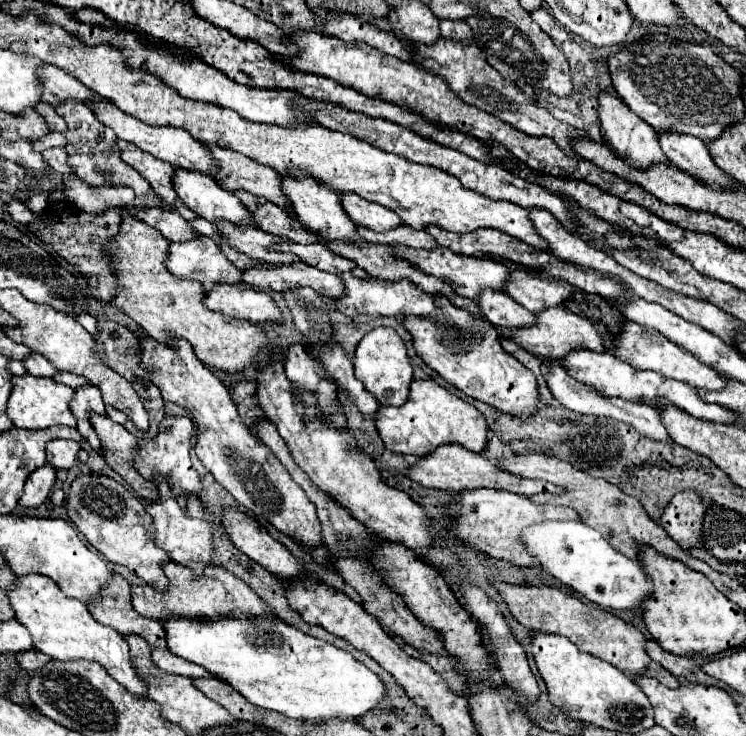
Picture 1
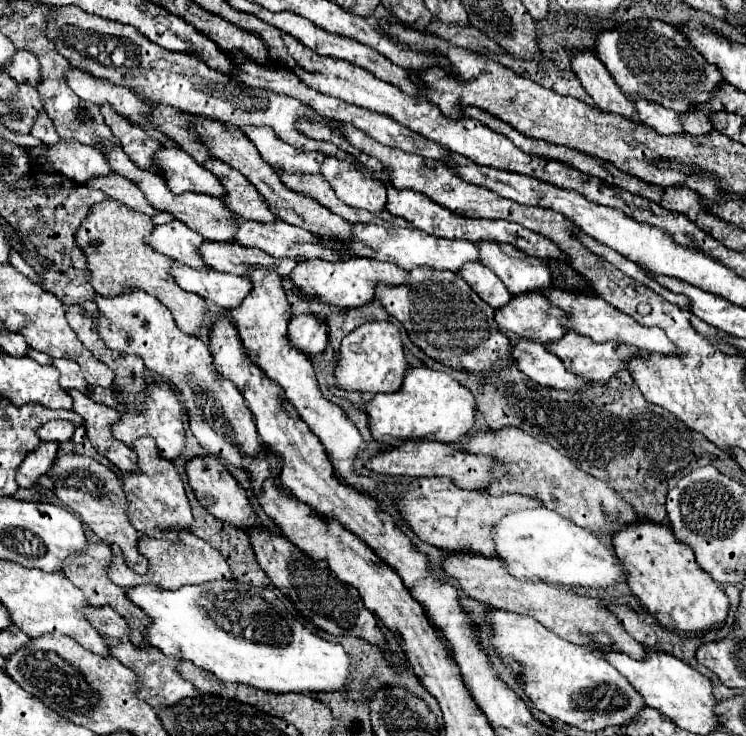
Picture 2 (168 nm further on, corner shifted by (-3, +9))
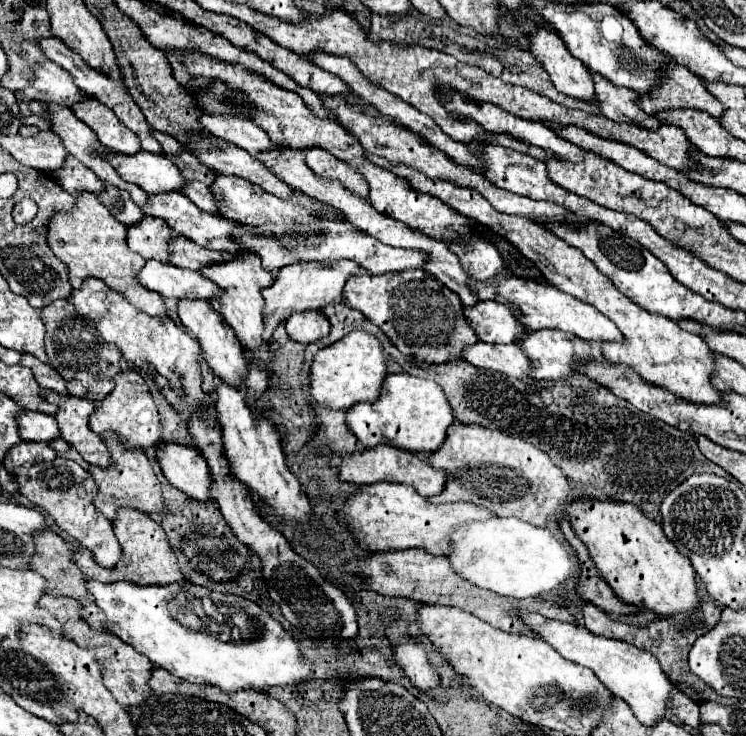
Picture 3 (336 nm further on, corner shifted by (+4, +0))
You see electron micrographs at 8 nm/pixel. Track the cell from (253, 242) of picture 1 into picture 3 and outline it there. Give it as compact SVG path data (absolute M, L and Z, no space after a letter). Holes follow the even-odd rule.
M50 105L50 109L54 109L54 133L58 133L58 137L62 137L62 143L66 145L68 153L74 155L76 159L80 159L80 161L82 161L88 169L92 169L92 171L98 175L98 179L102 179L104 183L110 183L110 185L114 185L114 187L118 187L118 189L122 189L122 191L128 191L128 193L130 193L130 199L132 199L140 209L144 209L144 207L148 205L148 195L146 195L146 191L140 189L138 185L132 185L132 183L124 181L124 179L116 173L116 169L110 165L110 161L108 161L108 157L106 157L106 153L104 153L102 143L98 141L98 137L94 137L94 131L92 131L88 125L84 125L70 109L62 109L62 105Z

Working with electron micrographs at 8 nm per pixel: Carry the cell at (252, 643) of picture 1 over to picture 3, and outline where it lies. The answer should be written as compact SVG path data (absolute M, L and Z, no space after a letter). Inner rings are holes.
M86 581L106 615L108 631L180 679L216 685L226 693L298 685L312 677L312 663L300 655L296 639L258 603L200 585L140 587L126 581Z

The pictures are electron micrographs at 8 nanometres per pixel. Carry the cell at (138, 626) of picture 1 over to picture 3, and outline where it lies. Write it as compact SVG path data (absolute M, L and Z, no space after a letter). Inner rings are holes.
M46 531L46 533L38 533L36 539L36 549L38 549L38 557L34 557L34 565L32 569L36 573L40 573L46 581L48 581L48 593L58 593L58 595L64 595L64 597L72 597L72 599L78 599L82 603L82 617L86 619L86 623L92 627L92 629L98 629L98 631L106 631L106 619L104 615L100 613L98 605L94 603L94 597L92 593L88 593L86 589L86 577L82 575L80 567L74 563L74 547L72 543L68 543L66 539L62 539L60 535L56 535L54 531Z

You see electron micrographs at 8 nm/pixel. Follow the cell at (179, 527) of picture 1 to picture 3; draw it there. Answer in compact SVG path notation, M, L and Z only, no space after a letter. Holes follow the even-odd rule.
M104 437L106 447L110 449L112 455L112 467L108 469L100 469L100 467L90 467L90 475L94 477L96 485L98 485L98 499L96 499L96 507L100 509L100 513L104 517L108 517L110 521L116 519L116 511L120 507L128 507L128 509L136 509L140 513L152 515L152 513L164 513L164 497L162 497L162 487L160 481L146 457L144 451L136 451L136 449L128 449L120 439L116 437Z

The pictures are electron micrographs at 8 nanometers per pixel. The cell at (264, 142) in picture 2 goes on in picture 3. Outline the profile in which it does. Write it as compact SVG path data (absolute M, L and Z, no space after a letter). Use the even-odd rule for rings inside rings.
M206 113L200 115L202 127L212 133L214 137L220 137L228 143L234 143L236 147L248 151L252 157L258 157L264 153L282 153L280 147L276 147L270 137L254 125L250 119L238 119L238 117L206 117Z

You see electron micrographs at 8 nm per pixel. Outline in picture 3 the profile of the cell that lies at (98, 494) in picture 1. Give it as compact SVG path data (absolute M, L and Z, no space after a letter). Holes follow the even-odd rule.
M56 457L56 461L50 463L38 463L16 469L16 481L20 485L22 495L28 497L40 509L44 509L50 517L54 517L58 527L66 531L72 539L76 539L82 547L90 549L102 567L112 569L118 565L118 561L122 559L122 549L114 535L112 523L102 517L102 513L98 513L98 509L94 507L94 499L98 497L98 485L86 469L82 469L74 461Z

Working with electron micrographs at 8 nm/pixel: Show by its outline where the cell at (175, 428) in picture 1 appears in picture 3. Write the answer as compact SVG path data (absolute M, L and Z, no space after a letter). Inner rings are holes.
M136 371L118 373L114 391L102 403L96 403L96 413L90 417L90 429L96 435L114 433L130 449L144 451L148 447L158 447L162 443L162 425L156 403L148 391L146 381Z

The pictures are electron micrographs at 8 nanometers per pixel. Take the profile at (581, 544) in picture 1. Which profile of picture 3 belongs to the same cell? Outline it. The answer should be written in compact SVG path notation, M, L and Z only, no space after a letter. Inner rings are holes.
M516 517L460 525L454 531L454 547L448 559L456 573L474 585L516 599L544 595L560 587L566 579L576 577L576 561L566 545L550 529L518 521Z

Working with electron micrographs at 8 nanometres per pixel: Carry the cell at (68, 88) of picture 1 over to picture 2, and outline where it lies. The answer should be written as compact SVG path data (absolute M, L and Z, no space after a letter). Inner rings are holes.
M17 50L15 58L9 62L9 68L5 68L5 70L17 82L31 84L31 86L37 86L37 82L39 82L39 62L33 58L31 52Z

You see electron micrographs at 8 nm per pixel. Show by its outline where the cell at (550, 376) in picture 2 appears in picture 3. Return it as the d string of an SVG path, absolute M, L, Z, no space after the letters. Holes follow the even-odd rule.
M480 341L478 345L474 345L474 349L466 349L462 357L474 367L498 371L506 377L522 381L530 379L530 359L522 353L522 349L518 349L518 345L492 345Z

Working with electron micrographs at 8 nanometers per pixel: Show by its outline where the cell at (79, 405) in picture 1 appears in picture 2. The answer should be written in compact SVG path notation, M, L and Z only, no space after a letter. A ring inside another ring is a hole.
M53 360L51 362L59 370L59 384L61 388L75 388L79 392L87 392L87 382L79 370L79 364L73 360Z

